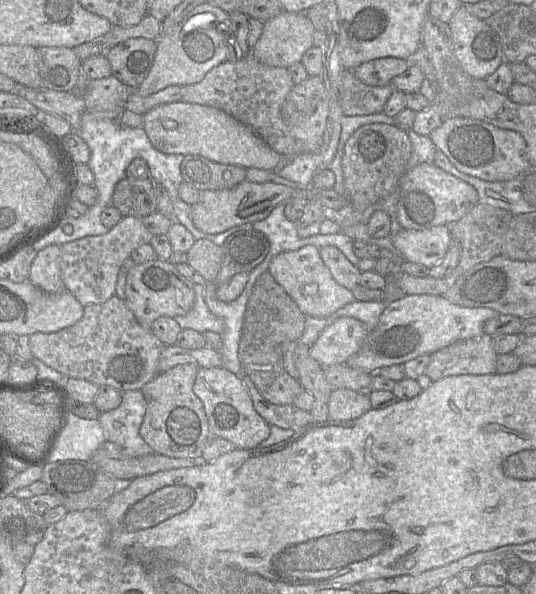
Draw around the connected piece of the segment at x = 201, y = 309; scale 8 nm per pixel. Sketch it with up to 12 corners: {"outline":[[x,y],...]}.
{"outline":[[194,283],[195,300],[175,317],[181,329],[223,334],[225,322],[205,301],[205,287]]}

